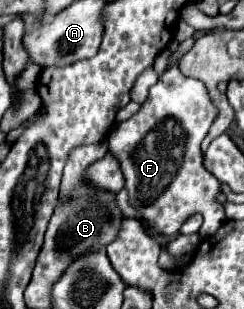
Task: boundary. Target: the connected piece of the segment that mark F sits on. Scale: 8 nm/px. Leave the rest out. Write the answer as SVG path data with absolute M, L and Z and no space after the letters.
M175 65L149 89L149 97L141 105L139 113L117 123L115 131L107 137L109 151L121 163L129 201L151 223L151 231L177 237L185 219L201 213L207 215L205 219L211 219L210 228L210 222L203 217L198 233L206 238L214 235L217 227L225 221L225 209L217 201L221 183L203 167L201 153L201 141L205 139L215 117L217 109L211 103L205 85L197 79L185 77Z

